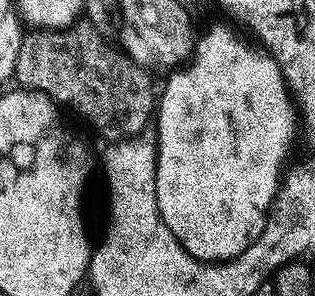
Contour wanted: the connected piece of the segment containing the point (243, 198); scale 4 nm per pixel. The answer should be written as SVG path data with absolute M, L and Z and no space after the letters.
M222 26L206 31L195 43L195 53L187 65L188 70L180 68L169 73L172 75L164 91L161 89L158 94L158 109L154 114L154 130L158 135L158 208L170 232L174 232L186 252L201 262L215 264L234 259L246 252L258 236L262 236L272 201L280 188L288 145L298 134L298 114L280 65L271 54L261 52L251 41L248 42L235 38Z

